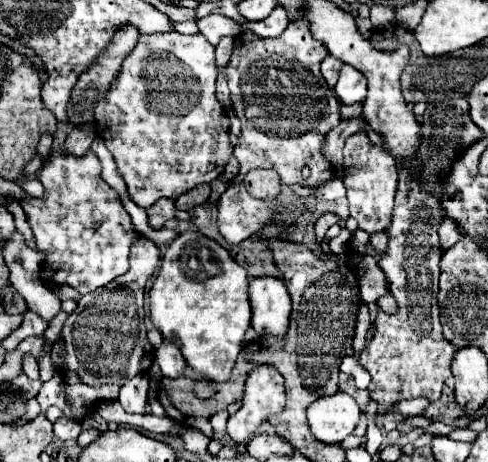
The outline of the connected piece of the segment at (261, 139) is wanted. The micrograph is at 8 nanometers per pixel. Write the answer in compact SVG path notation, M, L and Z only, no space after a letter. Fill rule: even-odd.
M305 19L293 21L287 31L275 39L261 39L251 31L235 37L235 49L227 65L227 79L233 111L241 121L241 139L233 151L239 161L237 179L243 179L251 169L273 169L279 173L283 185L301 185L305 181L307 189L315 189L317 185L335 179L333 165L329 159L325 159L321 147L325 145L327 133L341 123L341 103L333 95L325 79L321 79L319 65L325 55L325 45L313 39ZM303 167L309 169L309 177L303 177Z

